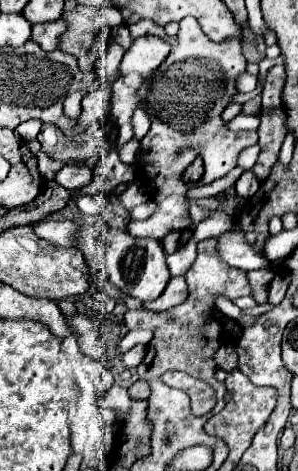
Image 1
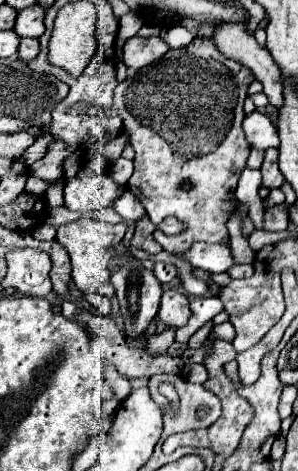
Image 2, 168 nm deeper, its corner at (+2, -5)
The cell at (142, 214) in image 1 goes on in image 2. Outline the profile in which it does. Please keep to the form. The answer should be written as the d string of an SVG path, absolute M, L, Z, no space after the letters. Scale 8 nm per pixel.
M80 218L76 222L68 222L58 228L56 240L68 250L70 262L72 262L72 280L78 290L82 292L98 292L108 298L114 296L114 288L110 282L110 274L122 264L122 260L116 260L114 248L122 242L126 234L126 224L106 224L94 218Z

